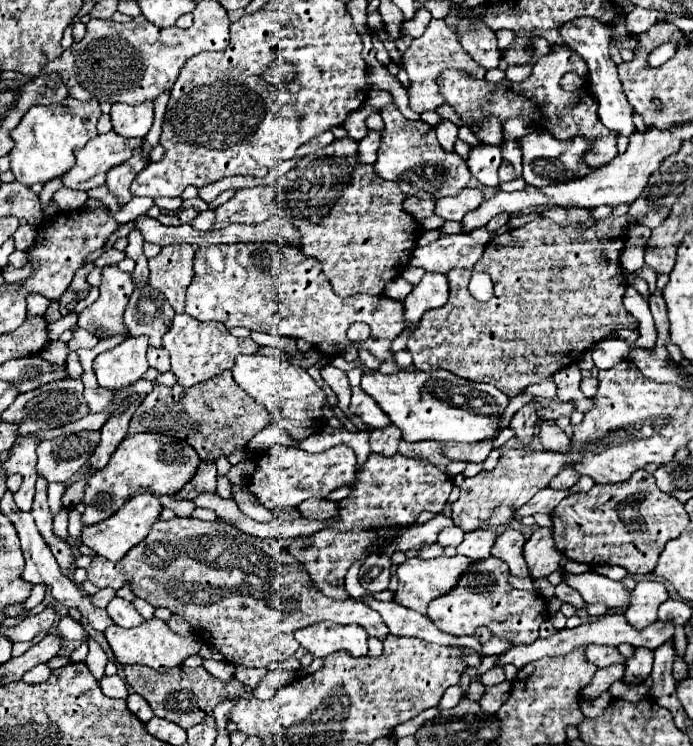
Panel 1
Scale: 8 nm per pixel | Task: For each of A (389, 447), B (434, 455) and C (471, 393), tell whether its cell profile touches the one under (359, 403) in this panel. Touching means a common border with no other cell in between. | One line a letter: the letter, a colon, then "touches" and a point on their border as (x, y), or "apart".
A: touches (382, 427)
B: apart
C: touches (373, 399)

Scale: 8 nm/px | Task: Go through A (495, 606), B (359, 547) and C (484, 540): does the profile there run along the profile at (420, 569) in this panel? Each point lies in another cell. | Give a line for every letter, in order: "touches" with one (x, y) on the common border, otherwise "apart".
A: touches (441, 595)
B: apart
C: touches (465, 556)

